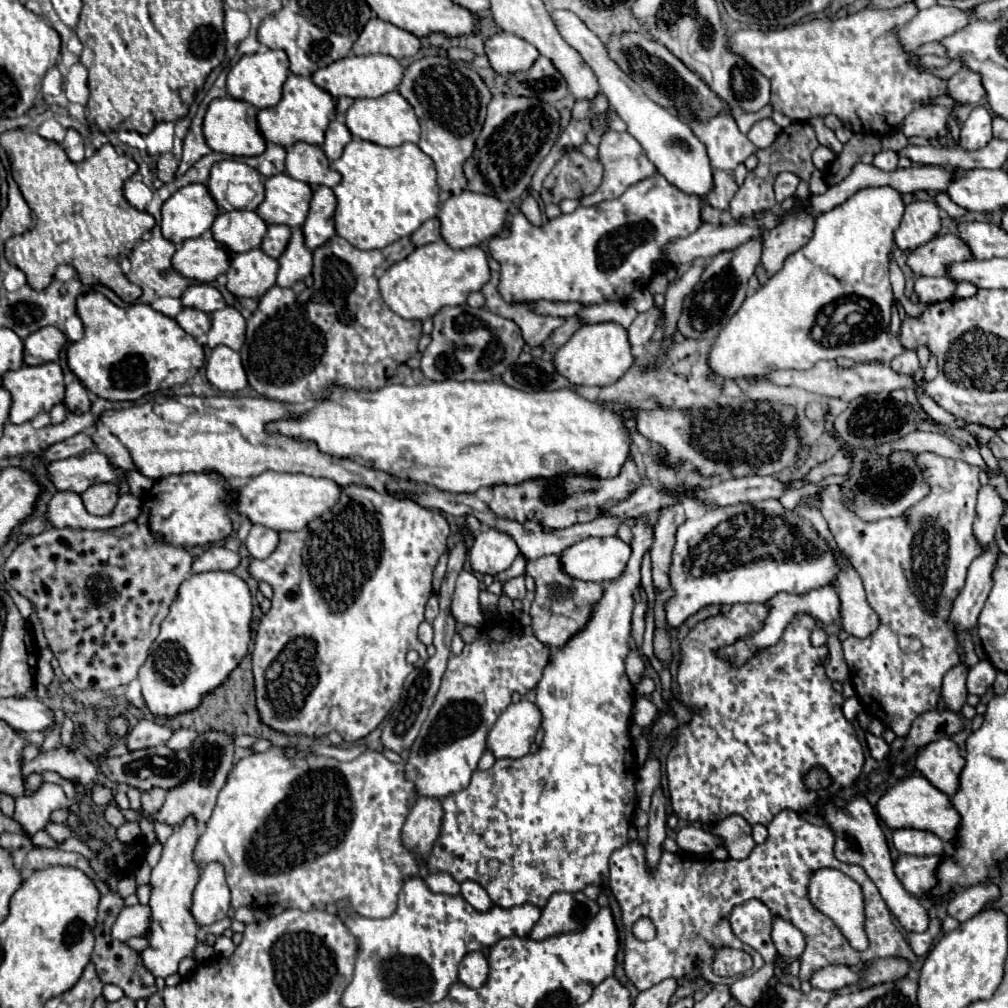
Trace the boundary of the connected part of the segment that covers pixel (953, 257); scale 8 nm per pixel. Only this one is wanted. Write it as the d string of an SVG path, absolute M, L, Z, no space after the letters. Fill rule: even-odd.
M948 233L942 237L934 237L926 245L914 249L908 255L908 265L912 271L918 275L928 275L928 277L942 277L948 273L948 267L952 263L960 261L970 261L974 259L968 243L960 235Z

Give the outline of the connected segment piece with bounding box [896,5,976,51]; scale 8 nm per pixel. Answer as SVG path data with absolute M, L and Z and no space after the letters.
M934 5L930 9L918 11L918 15L908 21L904 27L898 27L898 35L906 51L914 51L920 45L930 41L940 41L956 31L968 27L976 19L974 9L958 9L958 7L942 7Z

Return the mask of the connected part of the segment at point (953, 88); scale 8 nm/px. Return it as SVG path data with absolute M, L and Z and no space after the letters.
M966 65L948 79L948 89L956 101L960 101L964 105L972 105L972 107L976 107L978 101L986 95L980 73L968 69Z

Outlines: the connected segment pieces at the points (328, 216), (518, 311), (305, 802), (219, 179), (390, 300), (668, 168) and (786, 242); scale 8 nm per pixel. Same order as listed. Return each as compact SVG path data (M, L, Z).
M318 187L310 201L310 213L302 225L304 241L310 251L326 243L336 233L334 231L334 209L336 209L336 197L332 189Z
M490 281L482 287L482 293L486 297L486 307L506 319L512 319L520 329L522 337L530 347L542 347L542 343L564 325L562 317L550 317L540 315L532 309L532 303L506 303L500 299L496 291L496 281Z
M270 747L268 751L252 753L252 755L244 757L242 761L238 761L238 765L234 765L232 773L228 775L226 785L218 793L214 813L212 813L210 821L206 823L206 829L202 831L202 835L198 839L198 845L194 849L194 861L200 863L200 865L210 863L210 861L218 861L218 863L224 865L226 881L228 881L228 887L232 891L232 907L234 909L238 909L242 905L268 907L268 905L278 903L284 909L296 907L296 909L302 909L302 911L310 911L310 909L322 909L328 903L338 903L342 899L348 899L352 909L362 917L374 917L376 919L376 917L392 915L396 911L398 893L402 889L404 879L412 877L412 875L418 875L416 855L410 849L406 849L404 843L402 843L402 827L404 827L404 821L410 813L410 799L414 795L414 783L406 779L404 765L402 763L392 763L390 759L386 759L378 751L364 751L354 761L342 763L342 761L332 759L332 757L314 755L314 753L308 753L308 751L298 749L298 747L296 747L296 755L288 757L286 749L288 747Z
M224 159L224 161L218 161L212 165L210 179L208 179L208 191L220 209L224 209L224 211L234 209L226 199L228 183L246 183L252 187L256 197L254 197L254 201L250 201L248 209L256 209L262 203L262 199L264 199L262 175L256 169L248 167L246 163L240 163L234 159Z
M444 241L414 249L406 259L394 263L380 277L384 303L404 319L430 319L446 305L464 305L470 291L478 291L490 277L486 253L480 247L454 251Z
M556 9L550 15L552 15L552 21L554 21L558 33L562 35L562 39L570 47L574 47L582 55L582 59L592 67L592 71L598 77L602 93L608 97L608 101L610 101L612 109L618 113L618 117L628 125L628 133L640 143L640 147L644 149L650 163L654 163L656 171L660 175L664 175L668 179L668 183L678 187L682 193L706 197L714 189L712 165L710 165L710 157L708 157L704 143L694 135L690 125L684 123L682 119L678 119L674 113L666 111L664 107L652 103L644 95L640 85L634 83L632 79L628 79L628 75L624 75L624 71L620 71L616 67L616 63L612 63L612 59L608 59L604 43L584 25L584 21L578 15L574 15L572 11L566 11L566 9Z
M788 215L776 231L768 231L768 239L762 239L762 265L766 275L772 277L796 247L808 243L808 235L812 235L812 219L808 215Z

